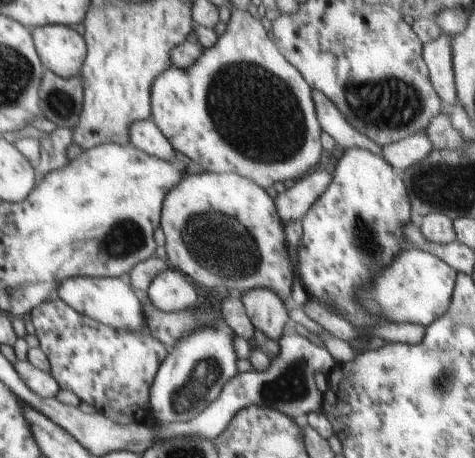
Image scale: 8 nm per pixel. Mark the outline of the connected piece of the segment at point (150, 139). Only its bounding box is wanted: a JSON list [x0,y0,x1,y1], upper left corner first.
[132,119,177,160]

